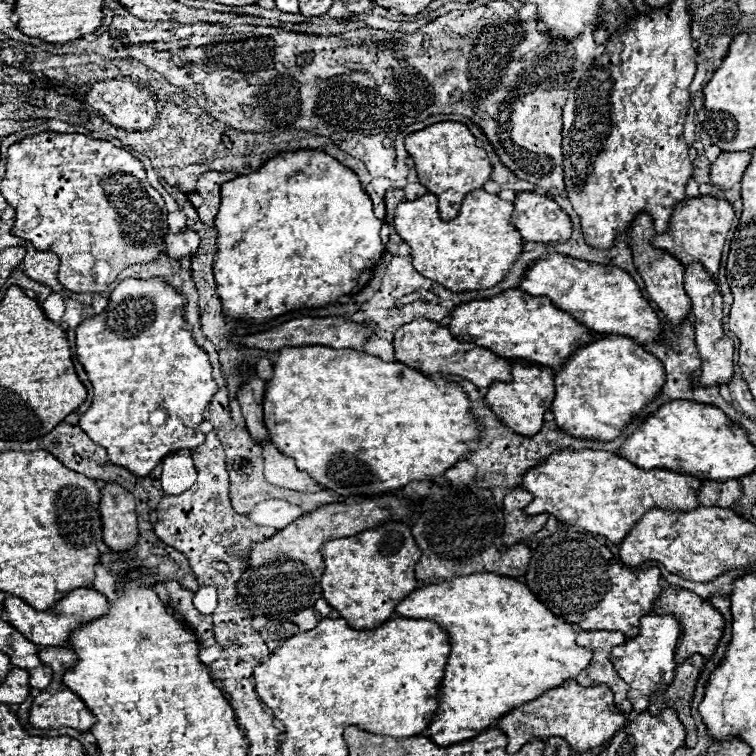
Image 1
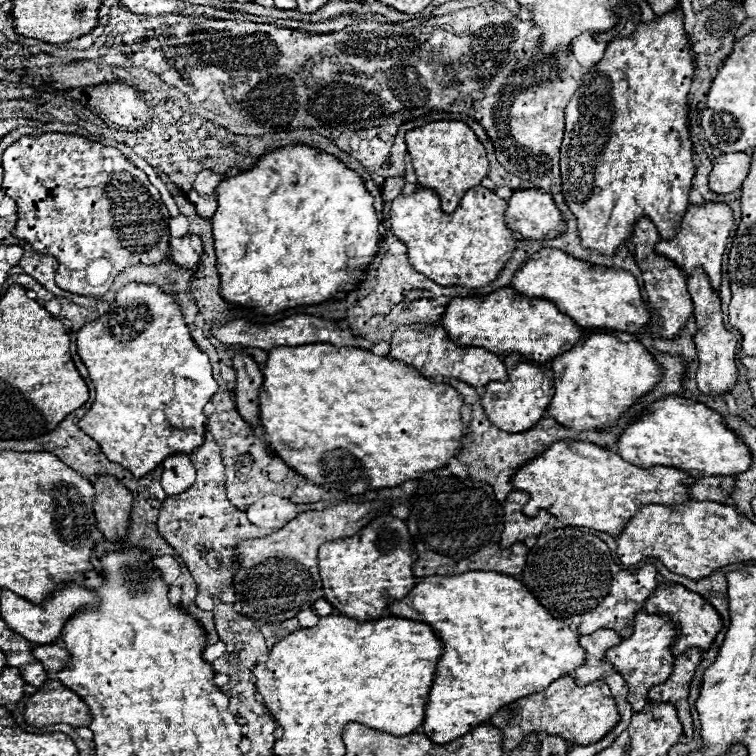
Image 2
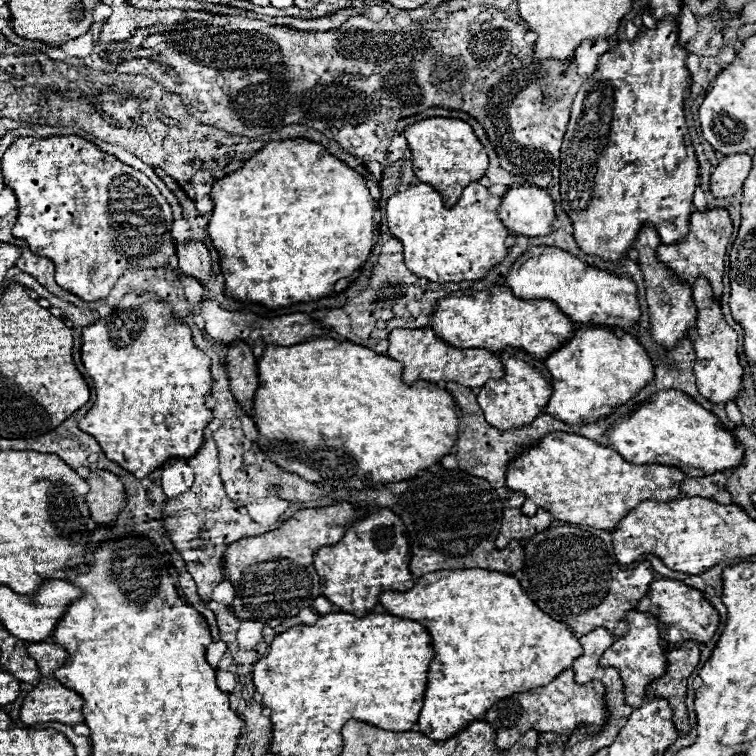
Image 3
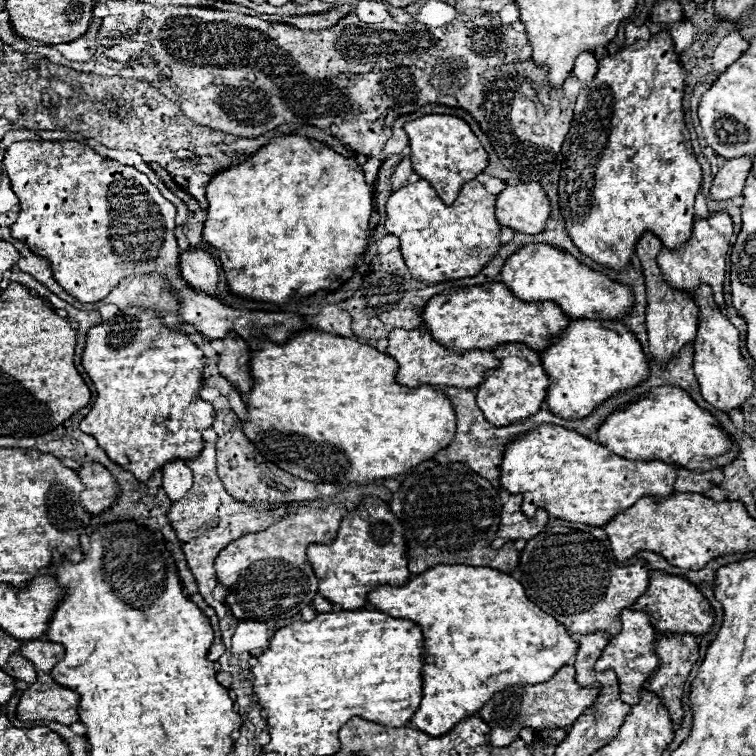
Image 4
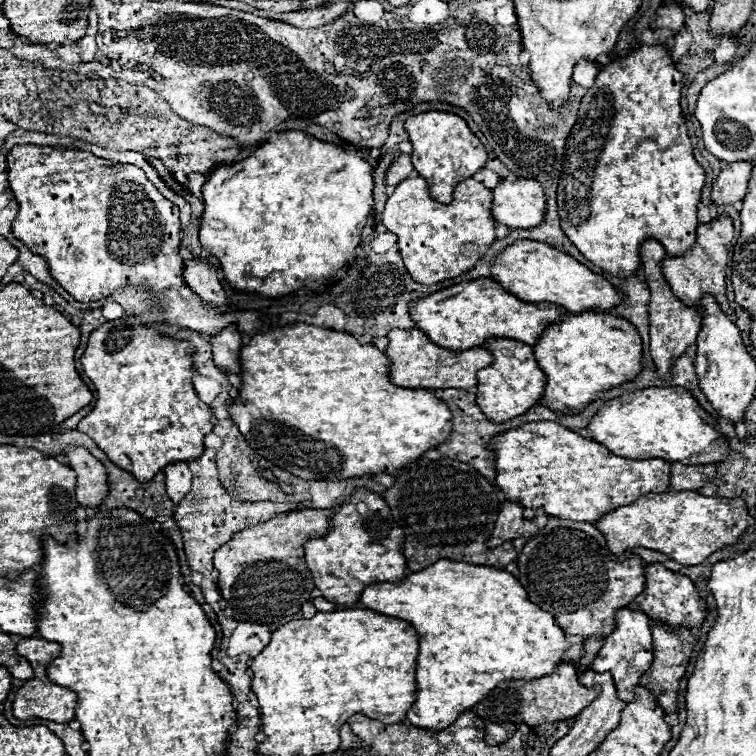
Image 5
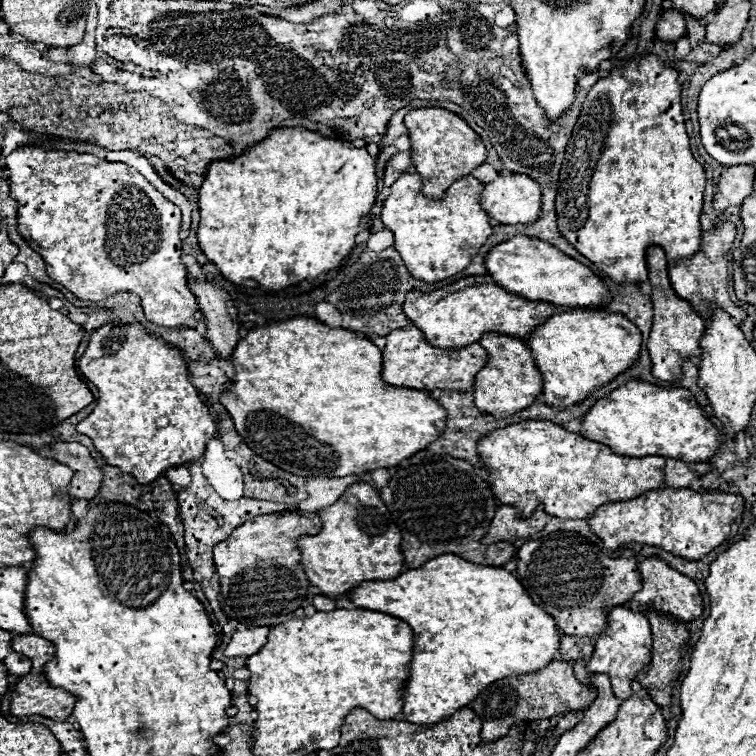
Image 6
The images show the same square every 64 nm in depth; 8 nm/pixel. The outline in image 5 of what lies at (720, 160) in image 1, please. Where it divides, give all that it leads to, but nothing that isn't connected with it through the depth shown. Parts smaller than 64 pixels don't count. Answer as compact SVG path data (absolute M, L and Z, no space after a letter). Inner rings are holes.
M752 162L728 164L712 184L712 202L716 206L738 204L748 192L748 180L752 174Z

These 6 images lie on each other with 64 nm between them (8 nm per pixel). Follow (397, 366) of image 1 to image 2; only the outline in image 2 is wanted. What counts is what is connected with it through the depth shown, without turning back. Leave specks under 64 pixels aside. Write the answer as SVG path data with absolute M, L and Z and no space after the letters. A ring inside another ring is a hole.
M326 342L272 348L258 396L260 424L270 450L306 480L322 486L338 484L338 490L350 494L400 486L422 472L446 466L460 450L460 438L468 432L460 416L462 404L460 394L452 386L420 378L404 362L376 356L370 350L354 346L338 348Z

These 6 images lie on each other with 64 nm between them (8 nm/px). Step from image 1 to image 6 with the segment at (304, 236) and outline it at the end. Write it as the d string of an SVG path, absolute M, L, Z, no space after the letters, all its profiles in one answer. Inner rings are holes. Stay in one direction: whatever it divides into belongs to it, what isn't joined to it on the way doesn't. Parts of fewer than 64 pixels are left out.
M272 128L272 134L268 134L264 140L258 144L250 146L244 154L224 158L218 162L212 162L208 168L208 174L204 176L200 188L198 188L198 206L200 206L200 226L198 226L198 242L202 252L216 264L220 274L238 284L238 286L254 286L252 282L256 280L260 286L268 290L282 290L290 284L298 284L302 280L318 278L320 274L330 272L332 268L338 268L340 262L350 254L354 248L354 238L362 230L362 220L370 214L370 208L374 204L376 196L376 170L374 170L374 158L366 152L366 148L354 146L354 142L344 140L344 138L326 138L318 132L306 130L306 128Z

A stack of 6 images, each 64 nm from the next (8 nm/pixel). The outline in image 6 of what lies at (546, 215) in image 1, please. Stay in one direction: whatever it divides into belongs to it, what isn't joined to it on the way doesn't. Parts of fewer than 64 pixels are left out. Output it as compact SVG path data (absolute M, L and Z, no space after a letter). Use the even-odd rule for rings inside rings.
M498 174L492 182L484 184L484 190L480 194L482 208L498 222L502 224L530 224L536 220L540 212L540 188L538 182L532 180L526 174Z

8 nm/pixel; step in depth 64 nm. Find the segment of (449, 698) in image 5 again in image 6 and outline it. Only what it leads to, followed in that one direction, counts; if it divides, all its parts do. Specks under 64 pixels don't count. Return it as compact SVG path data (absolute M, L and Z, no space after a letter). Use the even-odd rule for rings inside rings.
M442 554L424 566L406 570L394 580L368 580L348 592L358 608L378 610L406 620L414 632L414 652L404 682L402 712L408 722L434 724L468 706L492 680L544 668L558 654L560 632L548 612L532 602L524 586L504 568L472 564L456 554Z

